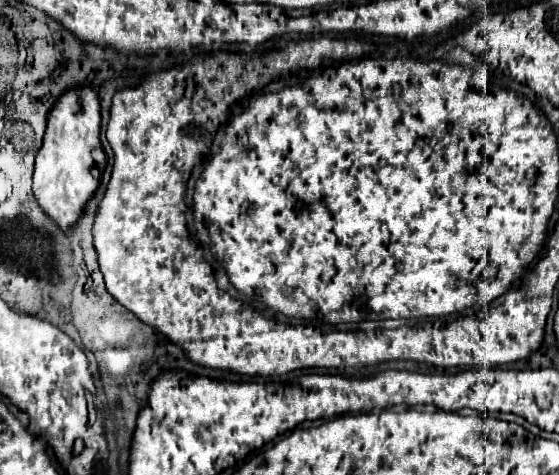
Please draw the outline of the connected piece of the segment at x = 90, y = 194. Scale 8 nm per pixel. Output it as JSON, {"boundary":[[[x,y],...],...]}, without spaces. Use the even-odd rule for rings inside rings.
{"boundary":[[[90,88],[70,90],[56,102],[48,114],[48,128],[42,148],[36,156],[32,192],[42,208],[64,234],[70,234],[80,218],[84,206],[94,198],[98,180],[92,176],[94,158],[92,150],[100,148],[100,104]]]}

